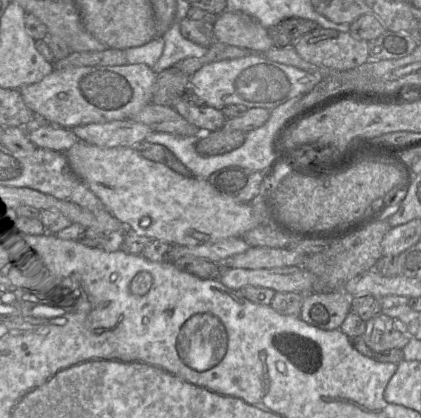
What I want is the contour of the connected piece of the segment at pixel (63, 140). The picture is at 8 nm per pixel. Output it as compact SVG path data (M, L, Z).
M48 123L29 129L26 131L29 140L42 149L64 153L80 140L71 129Z

